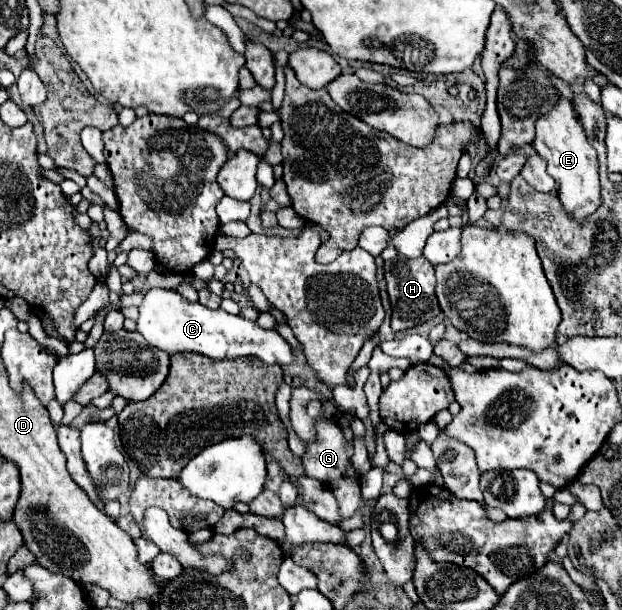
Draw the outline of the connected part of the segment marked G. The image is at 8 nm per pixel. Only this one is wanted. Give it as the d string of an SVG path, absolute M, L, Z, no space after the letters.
M311 400L307 404L307 414L315 420L315 426L317 426L317 440L315 442L305 442L307 446L307 454L303 456L303 466L305 466L305 472L307 476L311 478L317 478L325 484L331 486L339 506L341 506L341 516L343 520L347 520L349 516L353 516L357 510L363 512L363 516L367 516L371 510L373 510L373 500L365 502L361 500L361 490L359 490L359 480L357 480L357 472L351 464L351 456L353 456L353 444L345 440L341 428L337 426L337 422L325 422L325 420L319 420L319 414L321 414L321 402L319 400Z

